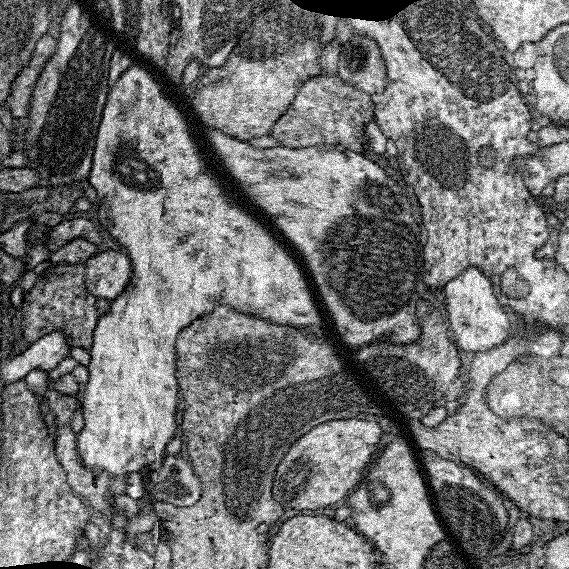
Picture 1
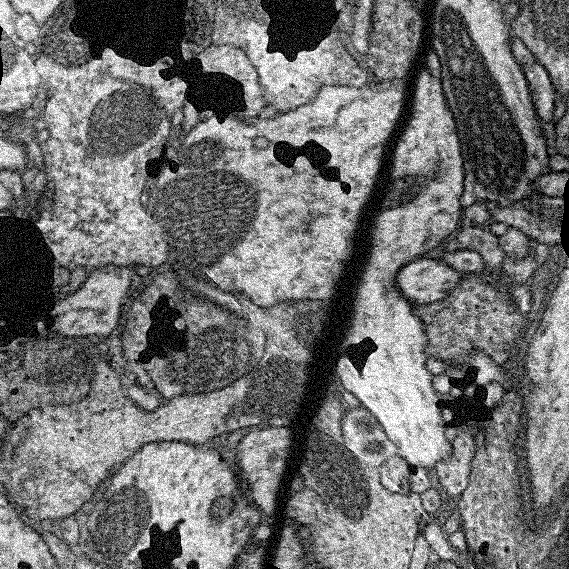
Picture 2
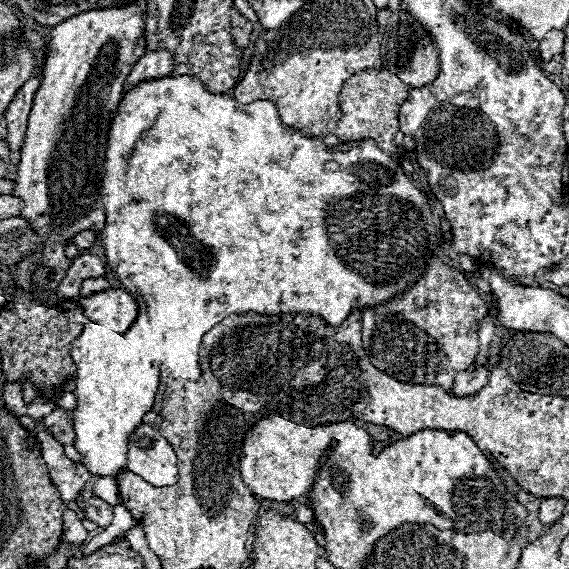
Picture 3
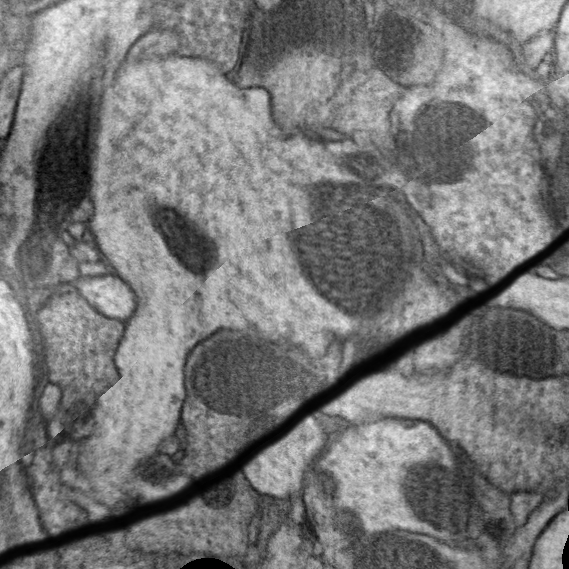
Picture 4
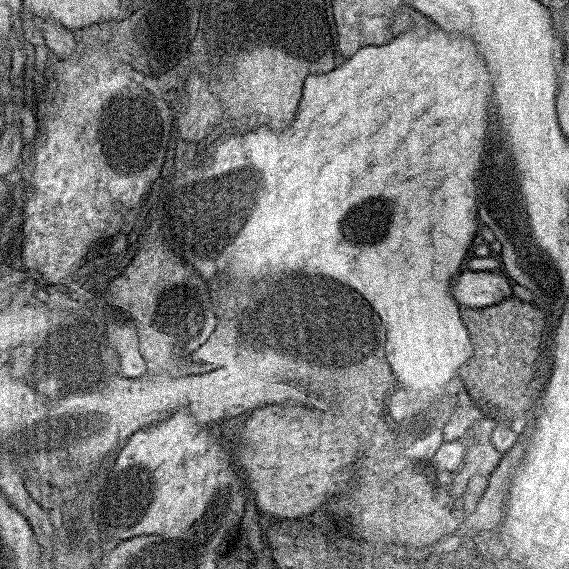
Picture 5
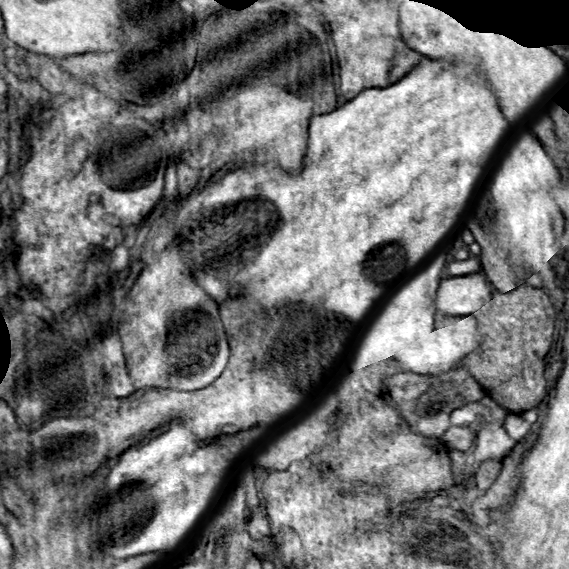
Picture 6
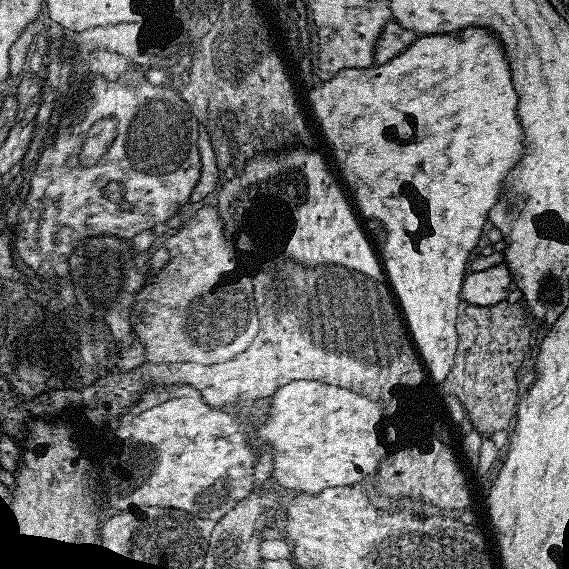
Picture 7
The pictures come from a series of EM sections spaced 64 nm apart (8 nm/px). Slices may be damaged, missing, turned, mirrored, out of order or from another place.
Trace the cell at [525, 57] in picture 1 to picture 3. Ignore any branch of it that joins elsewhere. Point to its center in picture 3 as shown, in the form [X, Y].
[552, 44]

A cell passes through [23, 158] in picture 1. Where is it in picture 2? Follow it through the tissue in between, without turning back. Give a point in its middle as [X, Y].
[559, 164]

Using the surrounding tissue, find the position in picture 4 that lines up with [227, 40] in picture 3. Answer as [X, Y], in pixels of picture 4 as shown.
[227, 23]

